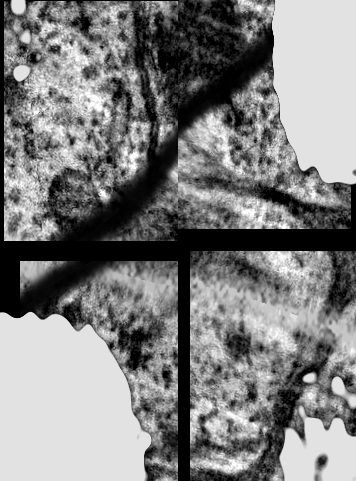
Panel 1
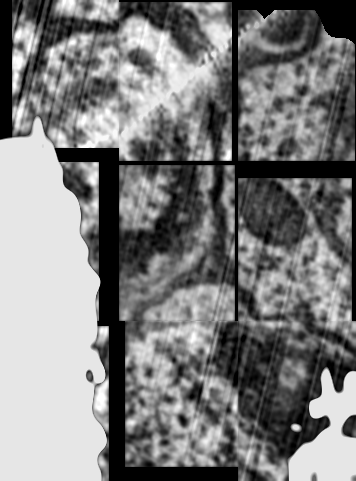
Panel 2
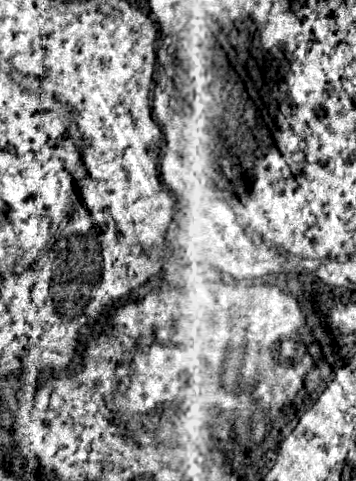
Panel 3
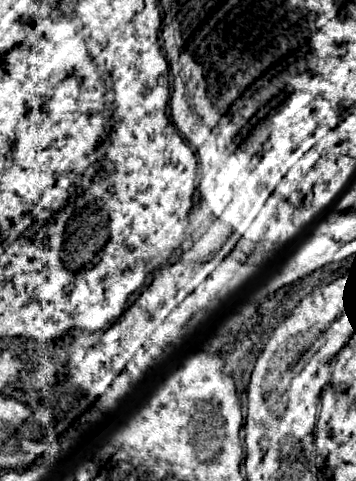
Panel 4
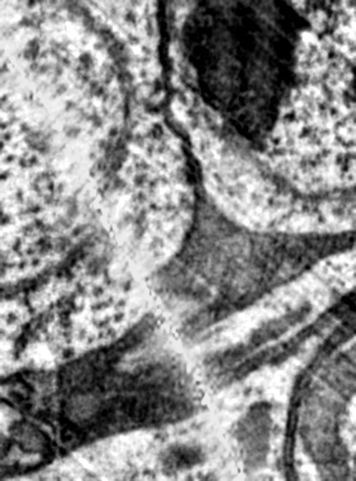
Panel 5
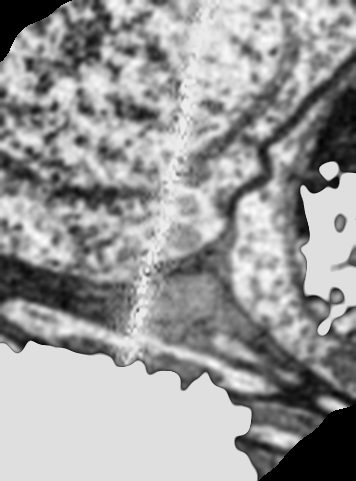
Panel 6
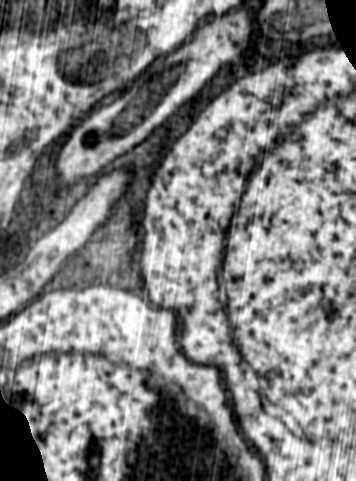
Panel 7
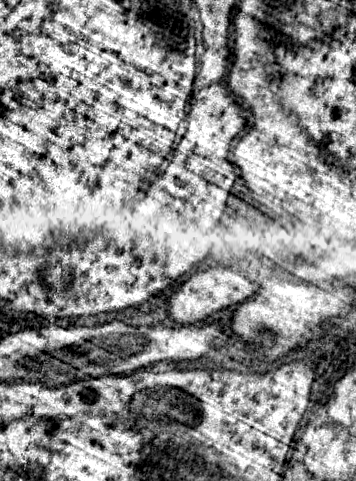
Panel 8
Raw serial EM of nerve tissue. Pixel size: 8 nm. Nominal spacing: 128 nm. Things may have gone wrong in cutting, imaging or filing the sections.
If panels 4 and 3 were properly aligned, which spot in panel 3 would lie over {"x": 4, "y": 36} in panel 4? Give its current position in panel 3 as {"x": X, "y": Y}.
{"x": 9, "y": 101}

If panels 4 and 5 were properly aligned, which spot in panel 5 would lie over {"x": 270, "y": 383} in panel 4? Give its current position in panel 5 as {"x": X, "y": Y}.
{"x": 312, "y": 409}

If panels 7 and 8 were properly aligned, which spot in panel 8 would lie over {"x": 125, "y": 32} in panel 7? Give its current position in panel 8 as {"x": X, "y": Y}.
{"x": 128, "y": 412}

